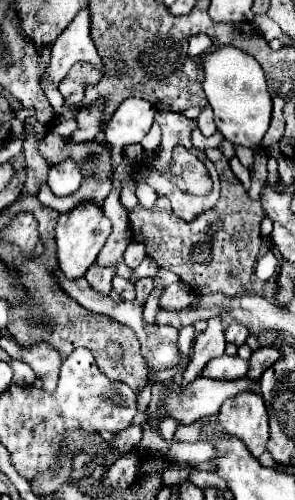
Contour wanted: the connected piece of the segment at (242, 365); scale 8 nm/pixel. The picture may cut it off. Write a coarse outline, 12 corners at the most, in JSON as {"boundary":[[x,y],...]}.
{"boundary":[[216,357],[200,377],[216,381],[244,379],[248,361]]}

